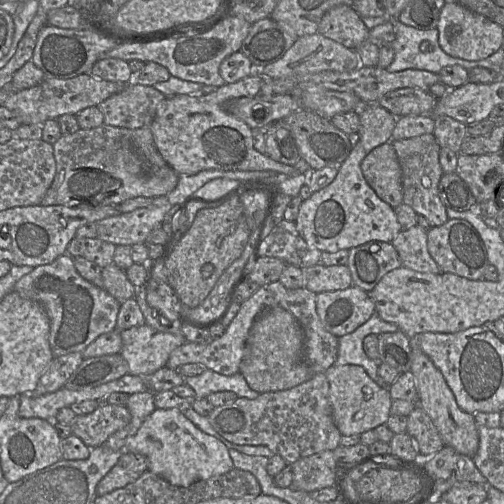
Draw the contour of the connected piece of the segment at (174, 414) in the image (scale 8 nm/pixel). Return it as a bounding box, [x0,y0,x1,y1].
[121,408,234,487]

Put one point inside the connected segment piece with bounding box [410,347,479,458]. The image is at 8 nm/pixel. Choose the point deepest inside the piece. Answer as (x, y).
(457, 429)

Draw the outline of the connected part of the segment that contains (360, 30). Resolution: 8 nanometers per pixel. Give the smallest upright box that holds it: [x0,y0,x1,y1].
[318,4,370,50]

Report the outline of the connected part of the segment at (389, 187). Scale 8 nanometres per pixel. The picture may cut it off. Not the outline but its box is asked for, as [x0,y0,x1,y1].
[361,141,403,208]

